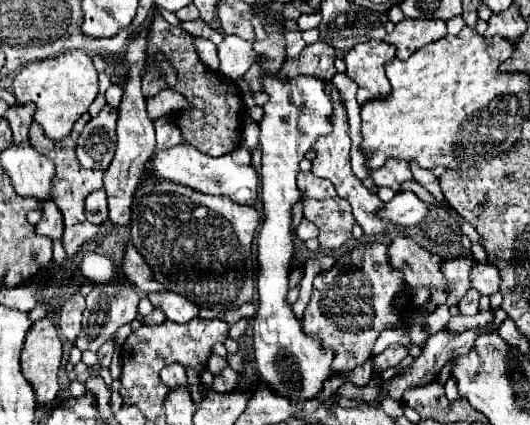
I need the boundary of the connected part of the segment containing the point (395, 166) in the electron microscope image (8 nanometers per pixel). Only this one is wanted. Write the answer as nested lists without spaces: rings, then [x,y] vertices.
[[[389,159],[384,167],[376,170],[376,173],[372,173],[372,179],[376,181],[376,185],[384,185],[394,191],[400,191],[402,183],[414,181],[410,165],[404,161],[396,161],[396,159]]]

